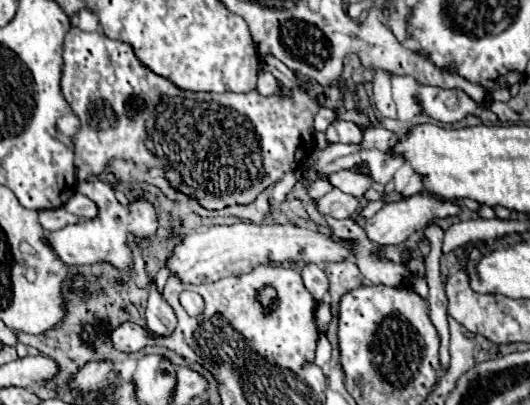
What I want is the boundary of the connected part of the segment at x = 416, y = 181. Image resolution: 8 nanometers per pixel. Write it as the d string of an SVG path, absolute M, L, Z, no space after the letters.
M414 173L412 177L410 177L410 181L408 181L408 185L402 189L402 195L414 195L414 193L420 193L422 191L422 177L418 175L418 173Z

